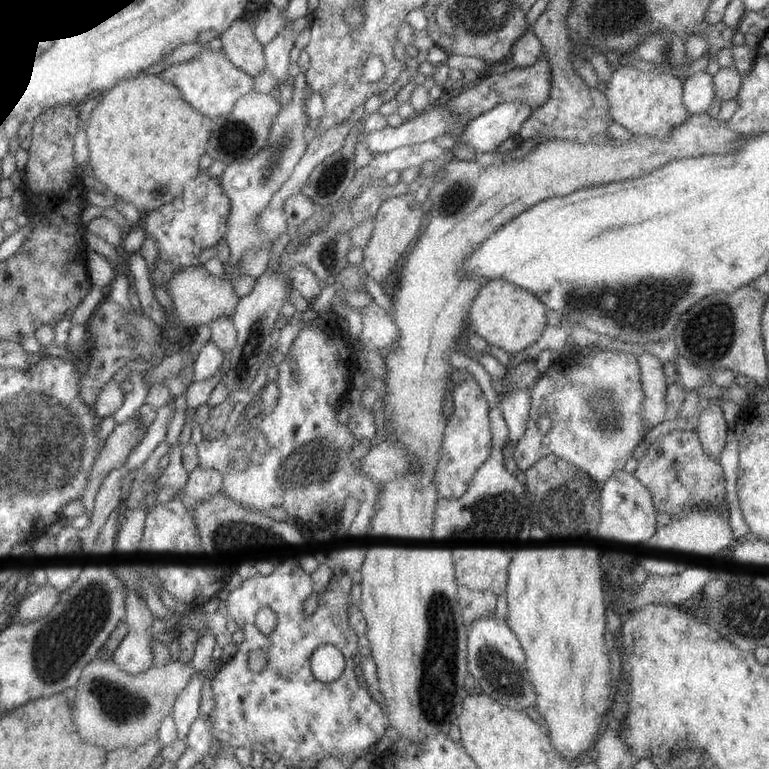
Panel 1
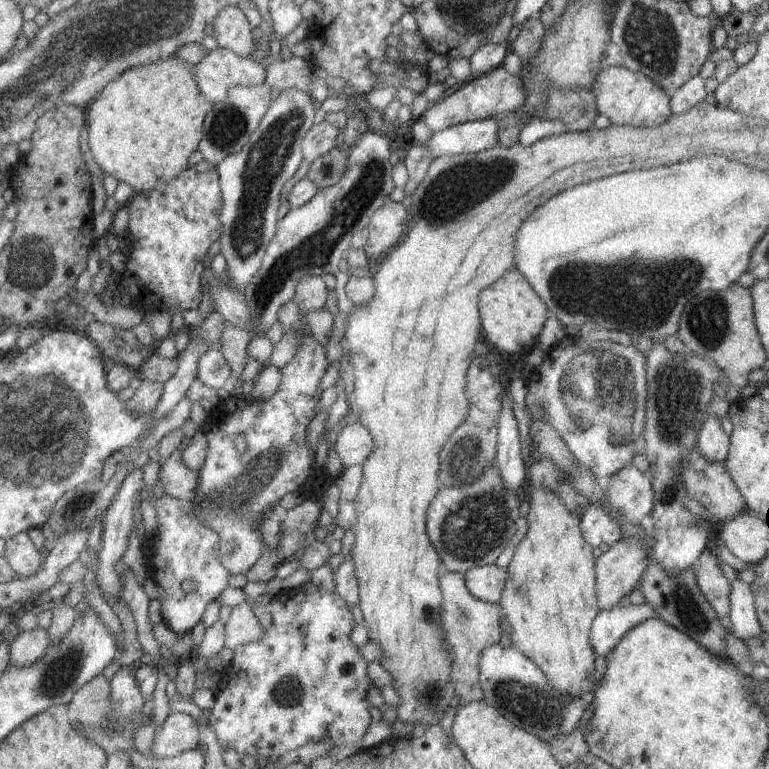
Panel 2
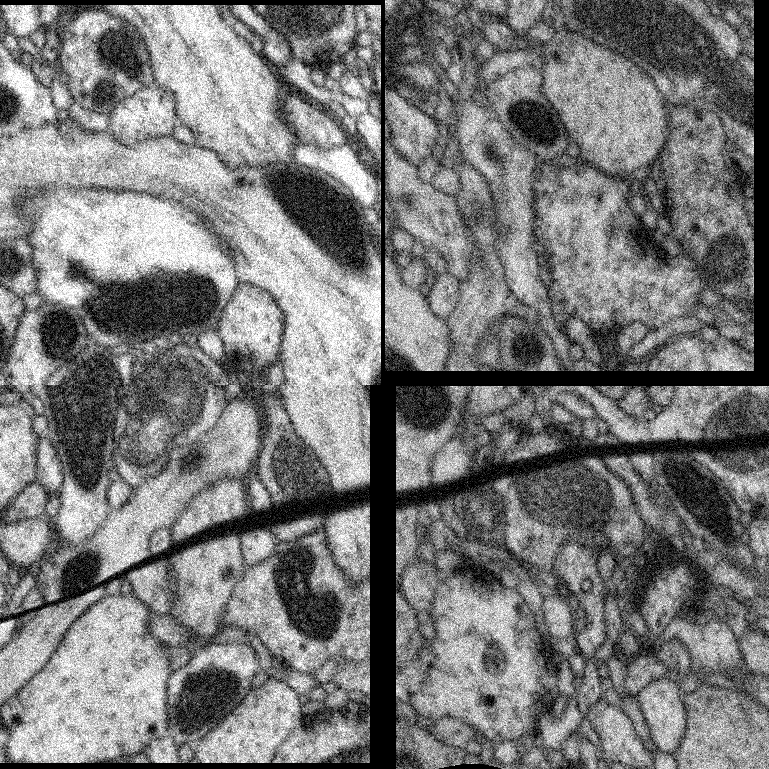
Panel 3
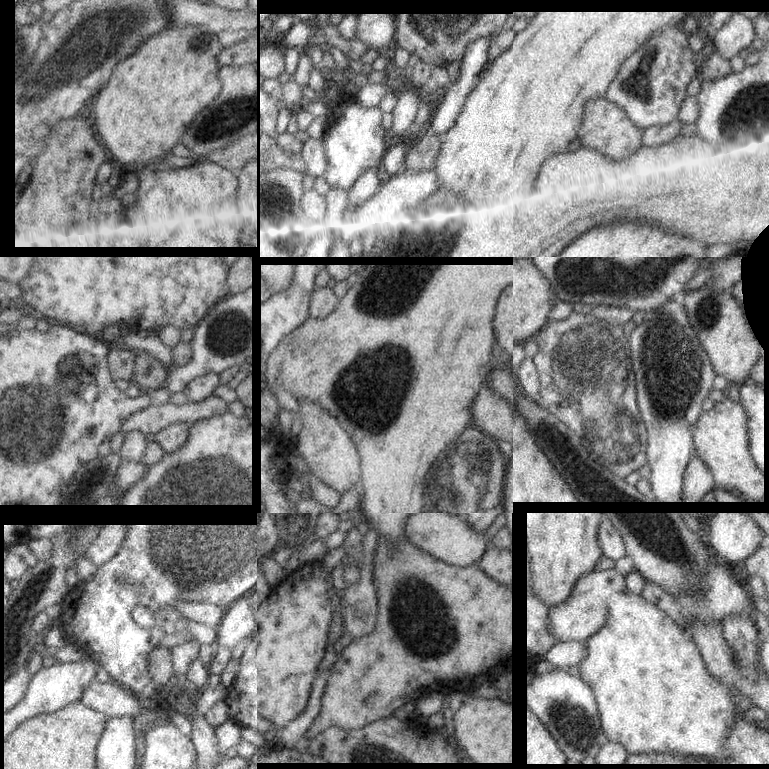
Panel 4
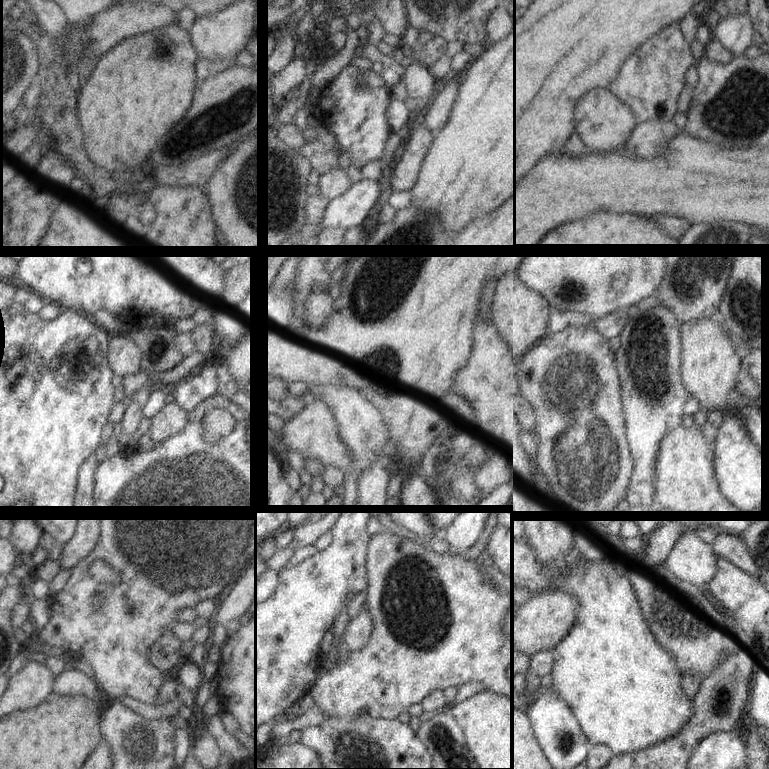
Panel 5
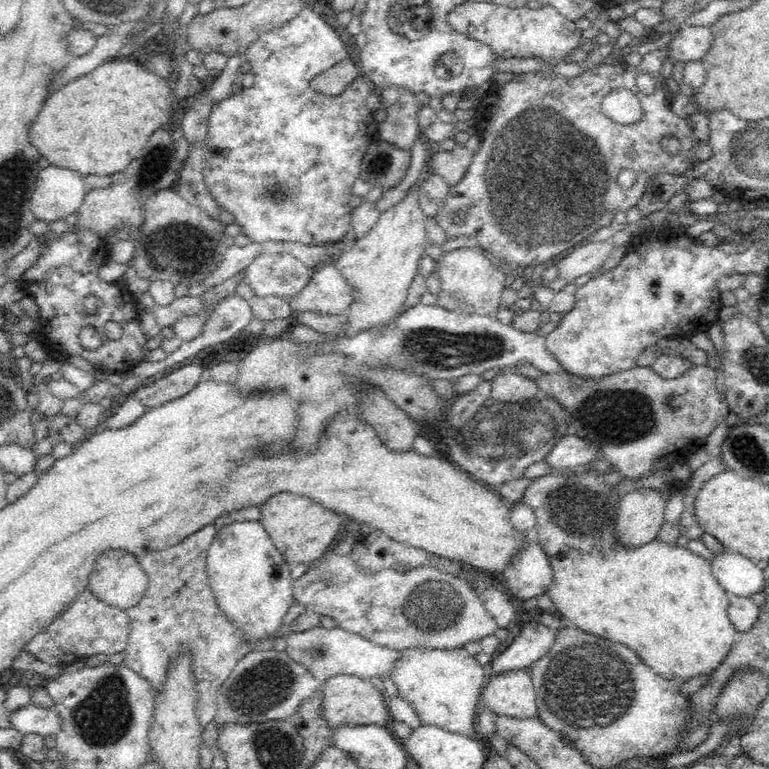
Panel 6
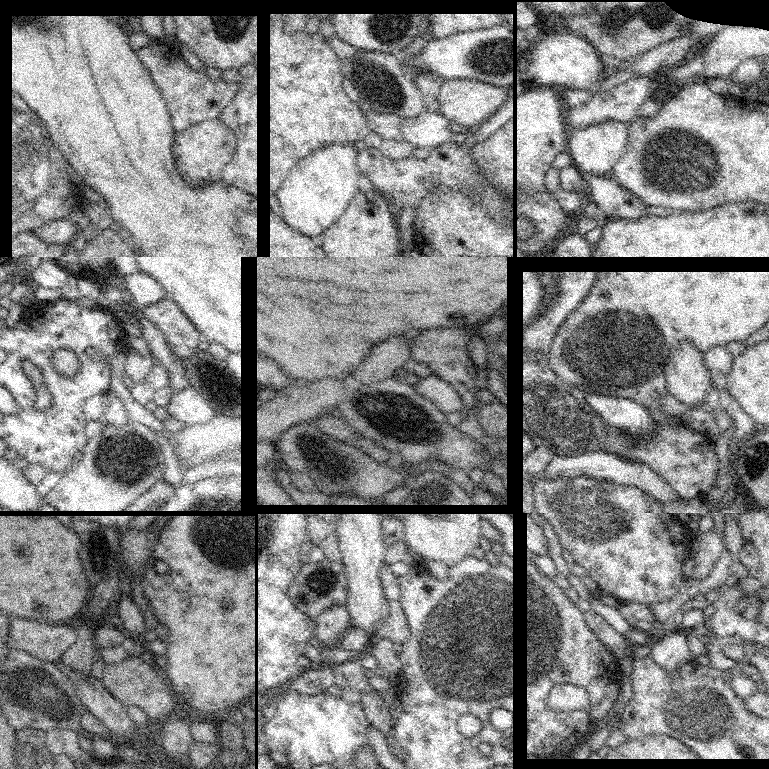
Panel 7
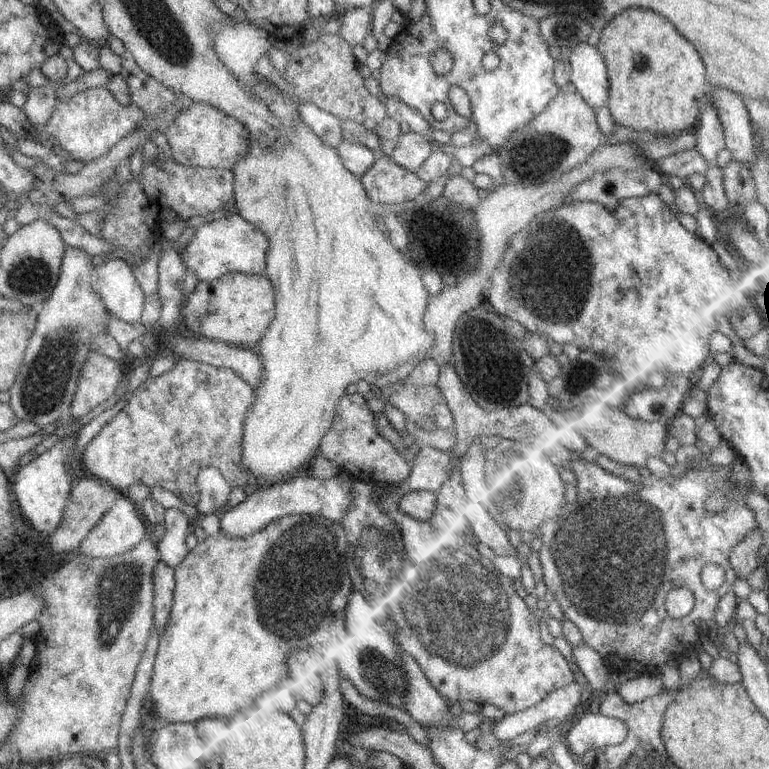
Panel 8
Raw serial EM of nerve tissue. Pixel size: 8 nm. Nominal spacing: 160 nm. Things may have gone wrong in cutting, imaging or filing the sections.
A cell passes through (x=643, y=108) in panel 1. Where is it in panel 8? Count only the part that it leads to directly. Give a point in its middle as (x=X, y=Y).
(x=204, y=137)

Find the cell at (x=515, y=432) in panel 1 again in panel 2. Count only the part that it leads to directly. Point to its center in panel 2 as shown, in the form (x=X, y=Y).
(x=509, y=464)

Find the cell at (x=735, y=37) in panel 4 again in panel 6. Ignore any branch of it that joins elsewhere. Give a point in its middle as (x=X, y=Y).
(x=45, y=721)

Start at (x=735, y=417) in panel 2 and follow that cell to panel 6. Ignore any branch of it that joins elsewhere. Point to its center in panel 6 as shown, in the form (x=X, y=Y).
(x=444, y=686)

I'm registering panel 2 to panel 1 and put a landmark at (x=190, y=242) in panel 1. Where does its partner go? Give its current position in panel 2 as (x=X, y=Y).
(x=190, y=233)

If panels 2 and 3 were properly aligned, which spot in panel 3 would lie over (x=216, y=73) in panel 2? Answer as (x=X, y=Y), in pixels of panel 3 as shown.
(x=538, y=63)

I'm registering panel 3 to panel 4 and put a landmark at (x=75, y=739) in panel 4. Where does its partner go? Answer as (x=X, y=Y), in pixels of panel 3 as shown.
(x=710, y=718)

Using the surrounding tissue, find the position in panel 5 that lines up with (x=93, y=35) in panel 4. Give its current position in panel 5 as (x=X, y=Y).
(x=80, y=41)

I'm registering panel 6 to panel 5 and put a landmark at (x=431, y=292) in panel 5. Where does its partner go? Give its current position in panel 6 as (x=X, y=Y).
(x=284, y=424)

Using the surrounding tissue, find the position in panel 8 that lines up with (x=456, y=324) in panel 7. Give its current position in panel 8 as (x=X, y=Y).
(x=319, y=443)

